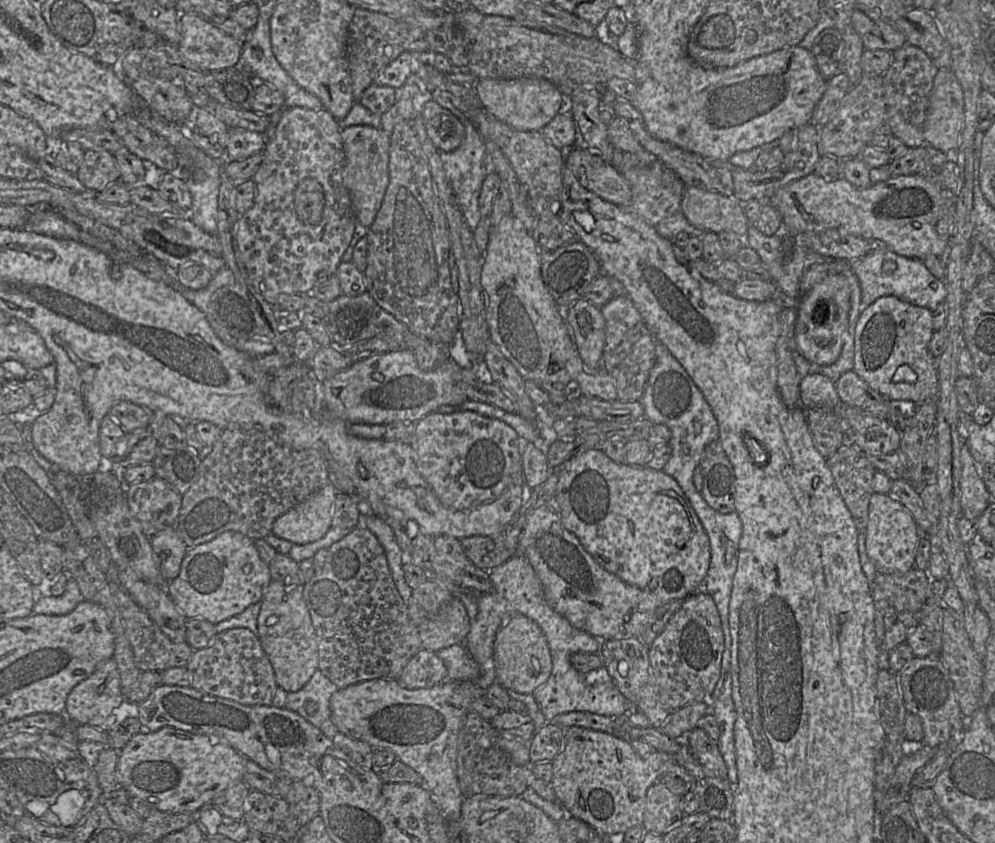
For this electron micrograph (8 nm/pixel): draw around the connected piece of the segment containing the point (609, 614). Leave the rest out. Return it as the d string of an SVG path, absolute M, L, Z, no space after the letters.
M547 503L538 505L528 516L518 540L515 555L525 555L539 578L546 602L557 613L565 617L571 625L583 630L599 640L626 639L648 636L655 611L640 611L642 591L622 581L616 575L603 569L583 548L579 539L561 523L560 516Z

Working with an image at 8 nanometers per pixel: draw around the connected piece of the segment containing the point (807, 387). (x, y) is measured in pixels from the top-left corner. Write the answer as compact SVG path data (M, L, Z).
M820 373L803 377L800 380L799 391L802 408L834 408L840 402L834 381Z

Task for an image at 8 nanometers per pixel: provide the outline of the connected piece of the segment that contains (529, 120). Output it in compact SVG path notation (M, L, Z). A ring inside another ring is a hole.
M543 78L478 79L474 88L486 108L498 120L517 131L541 131L560 111L567 98Z

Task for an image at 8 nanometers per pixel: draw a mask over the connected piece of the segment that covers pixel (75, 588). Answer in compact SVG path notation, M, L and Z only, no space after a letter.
M70 577L65 592L60 596L43 594L33 607L33 613L45 615L65 615L73 611L84 599L78 583Z

